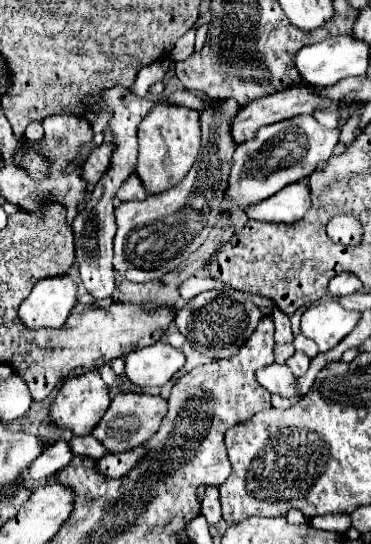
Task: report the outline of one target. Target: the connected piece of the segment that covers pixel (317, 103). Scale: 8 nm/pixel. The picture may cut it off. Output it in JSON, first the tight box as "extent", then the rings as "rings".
{"extent":[233,86,327,144],"rings":[[[293,86],[273,96],[263,96],[251,100],[247,106],[237,112],[233,118],[233,142],[243,144],[245,140],[253,138],[261,126],[275,124],[297,114],[313,114],[315,108],[325,108],[327,100],[313,94],[305,86]]]}

